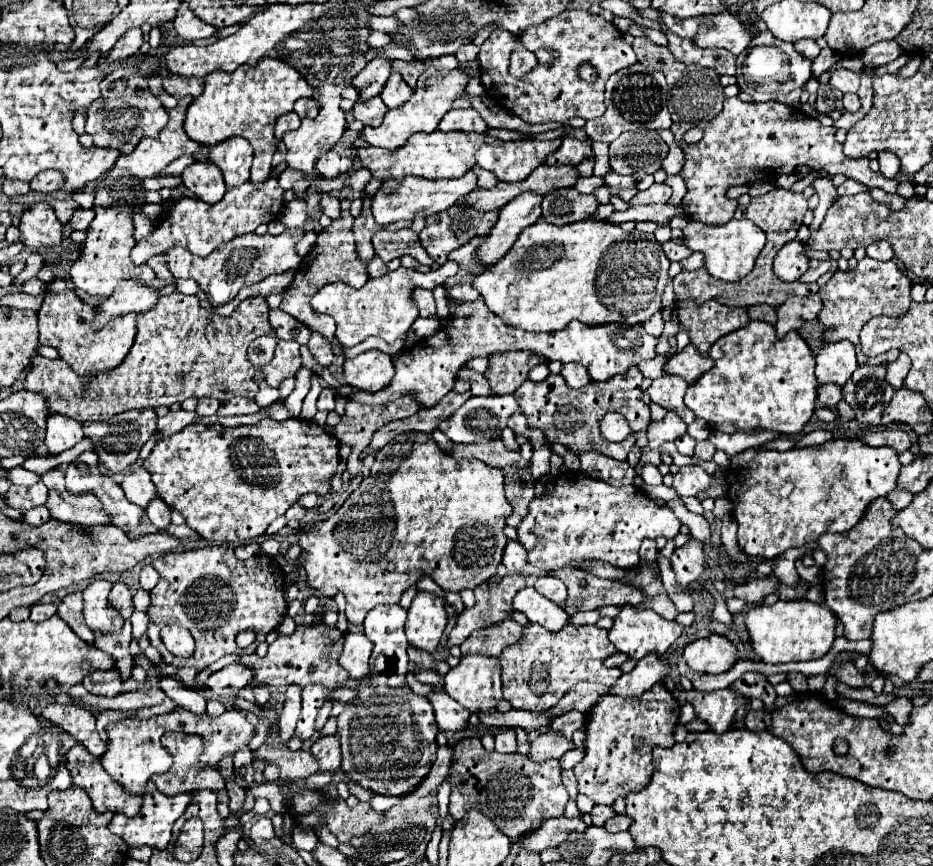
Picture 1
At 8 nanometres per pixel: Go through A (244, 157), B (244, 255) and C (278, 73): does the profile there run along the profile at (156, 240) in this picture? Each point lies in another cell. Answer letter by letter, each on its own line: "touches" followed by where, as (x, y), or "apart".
A: touches (237, 186)
B: touches (210, 252)
C: touches (260, 182)

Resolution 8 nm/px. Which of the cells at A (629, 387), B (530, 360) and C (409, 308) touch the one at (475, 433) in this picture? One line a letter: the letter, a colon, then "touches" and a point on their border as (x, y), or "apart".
A: touches (516, 401)
B: touches (502, 394)
C: apart

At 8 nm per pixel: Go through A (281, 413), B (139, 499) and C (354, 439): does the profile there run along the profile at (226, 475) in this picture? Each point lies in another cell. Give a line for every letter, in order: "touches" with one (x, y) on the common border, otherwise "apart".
A: touches (278, 420)
B: touches (151, 480)
C: touches (336, 438)

